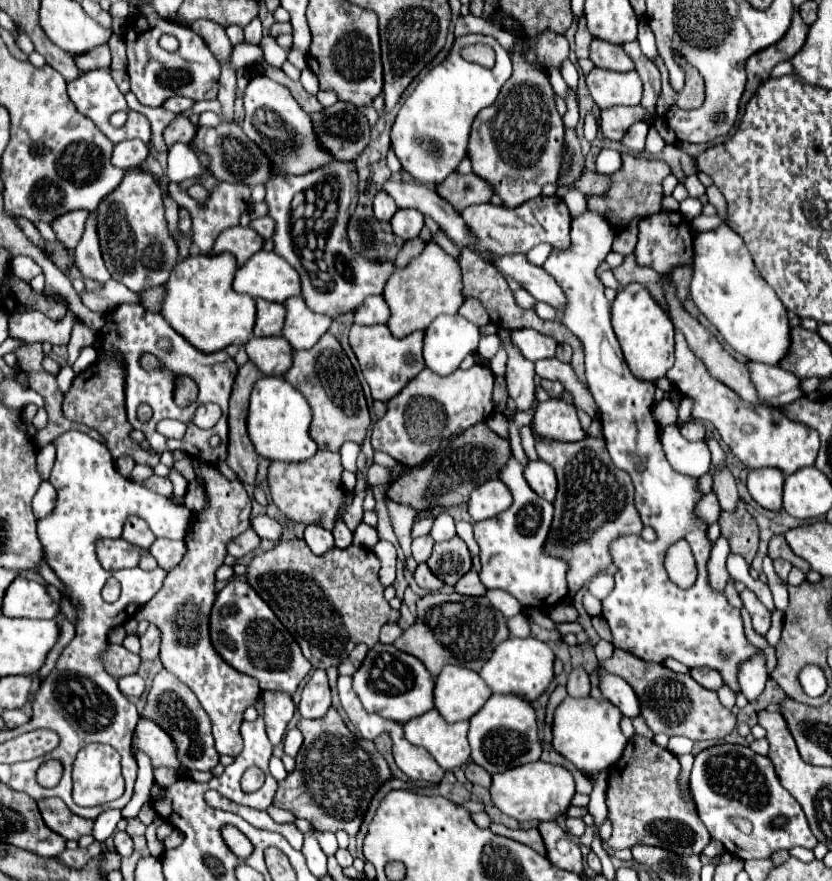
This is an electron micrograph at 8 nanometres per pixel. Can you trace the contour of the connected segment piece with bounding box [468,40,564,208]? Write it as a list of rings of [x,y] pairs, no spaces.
[[[518,40],[516,52],[512,54],[514,74],[502,86],[496,102],[476,116],[468,144],[468,158],[472,160],[474,174],[494,186],[506,208],[520,206],[538,196],[544,184],[556,182],[564,146],[564,124],[556,110],[554,90],[546,70],[526,62],[520,50],[522,40]]]

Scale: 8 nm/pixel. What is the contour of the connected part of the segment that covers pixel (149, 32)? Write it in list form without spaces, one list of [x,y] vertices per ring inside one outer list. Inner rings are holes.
[[[142,6],[142,16],[132,20],[126,32],[128,46],[128,76],[132,82],[132,92],[144,106],[162,106],[166,98],[174,94],[198,100],[212,100],[218,96],[220,62],[208,50],[204,40],[194,34],[188,26],[160,18],[150,6]],[[162,34],[172,34],[178,38],[180,46],[176,52],[166,52],[158,46]]]

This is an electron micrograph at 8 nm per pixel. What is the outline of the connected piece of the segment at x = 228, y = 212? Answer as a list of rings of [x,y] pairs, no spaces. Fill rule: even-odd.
[[[220,182],[220,186],[216,190],[212,190],[212,194],[210,194],[210,198],[204,206],[198,206],[198,202],[192,200],[188,194],[184,194],[184,190],[180,192],[180,196],[174,196],[174,202],[178,206],[186,208],[192,216],[192,242],[198,246],[198,250],[202,254],[210,254],[218,234],[222,230],[230,228],[230,226],[238,226],[238,220],[240,220],[242,212],[248,210],[248,206],[250,206],[250,186]]]

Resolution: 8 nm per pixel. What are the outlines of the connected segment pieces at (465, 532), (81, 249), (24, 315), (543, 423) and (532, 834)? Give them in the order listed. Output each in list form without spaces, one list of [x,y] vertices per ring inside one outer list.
[[[464,521],[457,522],[456,530],[457,535],[460,536],[465,541],[470,553],[473,556],[478,556],[480,550],[474,539],[472,524]]]
[[[94,212],[90,214],[90,218],[86,222],[86,232],[84,232],[80,244],[76,246],[74,264],[82,272],[84,278],[90,278],[90,280],[96,280],[96,282],[106,282],[106,280],[112,278],[110,272],[106,270],[104,260],[102,260],[102,254],[100,254]]]
[[[16,312],[8,318],[8,336],[22,342],[50,342],[52,346],[64,346],[70,340],[74,314],[68,312],[60,322],[50,320],[42,312]]]
[[[562,400],[540,402],[534,414],[532,428],[538,436],[562,442],[578,442],[586,436],[576,416],[576,408]]]
[[[492,822],[492,824],[490,824],[490,830],[492,830],[494,834],[506,836],[506,838],[510,838],[510,840],[516,840],[516,842],[520,842],[520,844],[526,844],[526,846],[534,848],[538,854],[546,854],[544,842],[542,842],[540,832],[538,832],[536,828],[530,828],[530,830],[510,830],[510,828],[502,826],[502,824],[494,824],[494,822]]]

